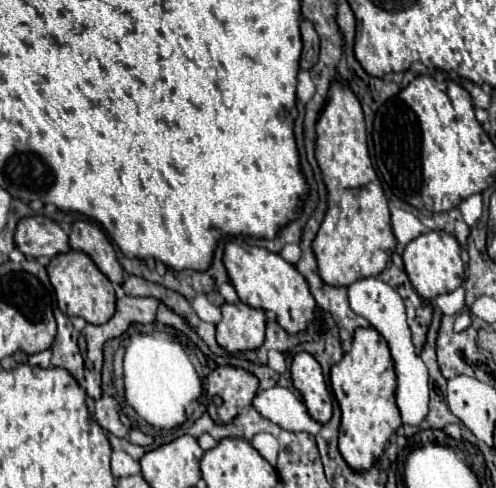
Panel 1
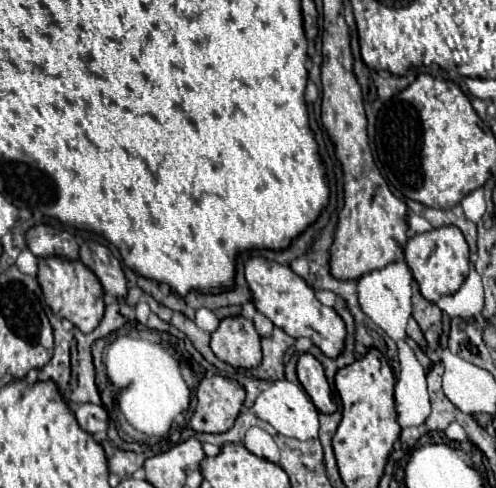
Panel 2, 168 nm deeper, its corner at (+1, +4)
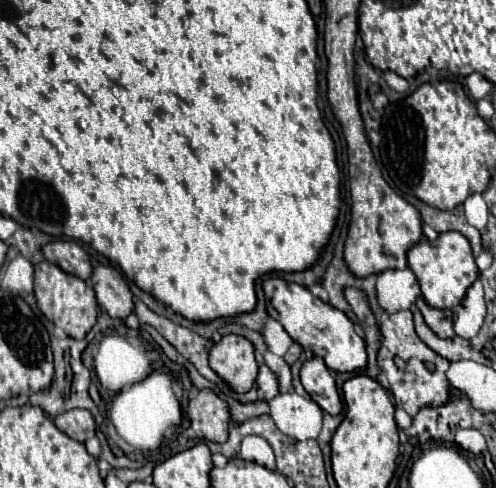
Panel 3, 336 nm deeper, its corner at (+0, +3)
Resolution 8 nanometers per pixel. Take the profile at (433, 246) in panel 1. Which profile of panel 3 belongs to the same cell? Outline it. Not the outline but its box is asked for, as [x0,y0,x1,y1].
[407,232,479,308]

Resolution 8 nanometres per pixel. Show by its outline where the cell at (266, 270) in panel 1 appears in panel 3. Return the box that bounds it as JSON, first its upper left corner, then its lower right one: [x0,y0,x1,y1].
[263,278,367,372]

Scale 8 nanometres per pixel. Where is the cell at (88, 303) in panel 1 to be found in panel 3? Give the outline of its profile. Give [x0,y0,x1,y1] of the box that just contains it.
[35,262,99,338]

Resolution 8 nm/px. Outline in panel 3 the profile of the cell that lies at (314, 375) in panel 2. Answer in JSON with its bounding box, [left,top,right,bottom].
[301,358,341,416]

